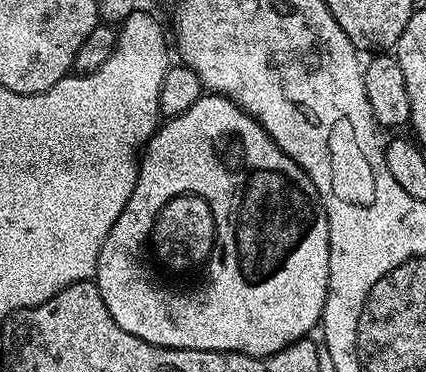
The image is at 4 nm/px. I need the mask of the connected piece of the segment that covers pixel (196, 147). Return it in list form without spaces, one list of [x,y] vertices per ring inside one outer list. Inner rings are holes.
[[[203,94],[189,110],[185,110],[180,116],[164,119],[156,128],[151,139],[147,141],[146,148],[141,153],[139,161],[139,173],[137,182],[133,186],[133,194],[129,194],[129,202],[125,202],[125,210],[117,214],[117,222],[113,222],[113,230],[109,230],[109,238],[105,238],[105,246],[101,246],[99,261],[95,267],[93,277],[101,290],[101,298],[105,298],[105,306],[109,314],[113,314],[113,322],[121,326],[121,330],[129,330],[129,334],[137,334],[150,344],[165,346],[166,348],[192,348],[193,350],[205,350],[206,352],[240,352],[246,356],[272,356],[285,346],[302,340],[312,335],[311,331],[320,327],[323,318],[323,307],[327,301],[327,283],[329,282],[329,226],[327,215],[323,212],[323,204],[319,201],[317,190],[313,182],[273,142],[273,138],[263,127],[258,124],[249,113],[241,110],[228,96],[218,94]],[[197,195],[209,204],[215,219],[216,234],[215,246],[205,264],[207,269],[207,281],[200,288],[192,292],[174,292],[171,288],[162,288],[159,284],[151,281],[151,272],[143,261],[143,247],[148,247],[153,230],[154,220],[158,212],[174,196]]]

